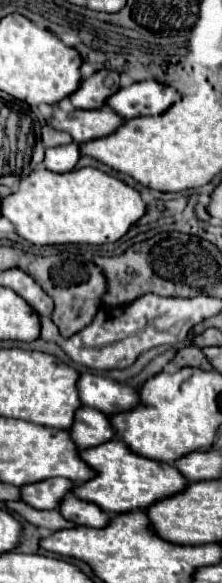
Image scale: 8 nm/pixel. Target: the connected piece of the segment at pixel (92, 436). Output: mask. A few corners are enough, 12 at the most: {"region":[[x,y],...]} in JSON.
{"region":[[82,406],[70,438],[78,448],[112,440],[106,414]]}

